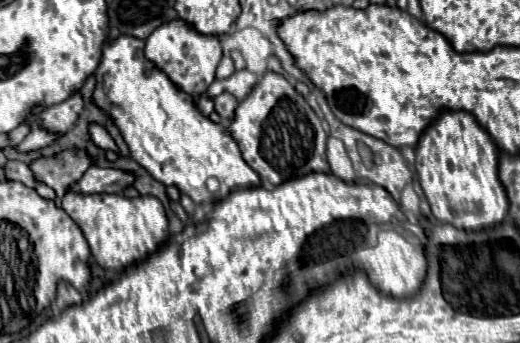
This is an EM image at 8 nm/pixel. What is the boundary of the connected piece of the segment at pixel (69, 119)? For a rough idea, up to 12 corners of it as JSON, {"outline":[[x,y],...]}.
{"outline":[[80,94],[44,108],[44,130],[64,134],[82,112]]}

